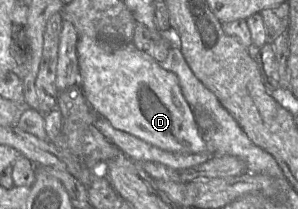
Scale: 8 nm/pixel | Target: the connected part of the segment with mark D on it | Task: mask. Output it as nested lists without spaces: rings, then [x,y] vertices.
[[[79,36],[76,51],[80,72],[79,86],[89,106],[98,116],[106,118],[114,128],[166,151],[210,153],[209,144],[196,124],[193,110],[185,100],[174,73],[163,69],[151,56],[137,49],[133,42],[115,44],[89,36]]]

